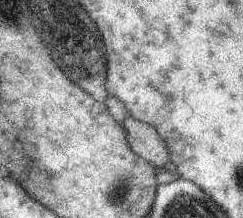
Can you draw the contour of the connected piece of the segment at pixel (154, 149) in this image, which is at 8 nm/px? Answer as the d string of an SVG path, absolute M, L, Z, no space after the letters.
M132 116L124 121L123 126L127 130L132 150L146 162L164 171L164 165L170 161L170 151L154 127L135 121Z

